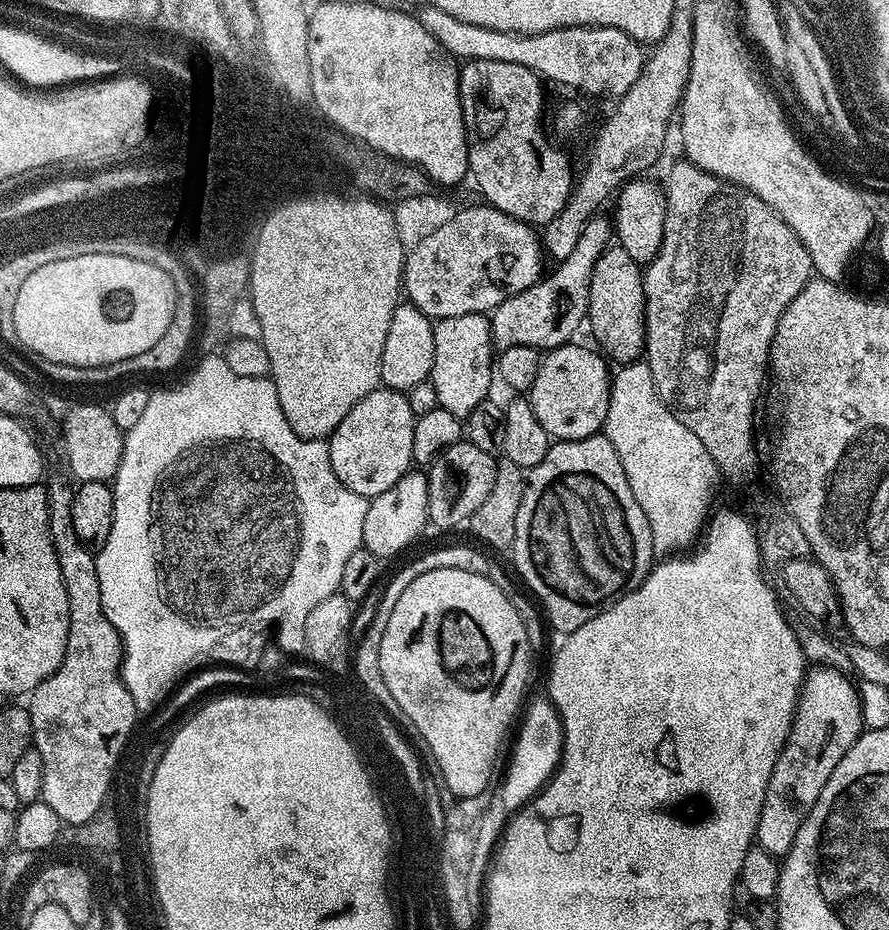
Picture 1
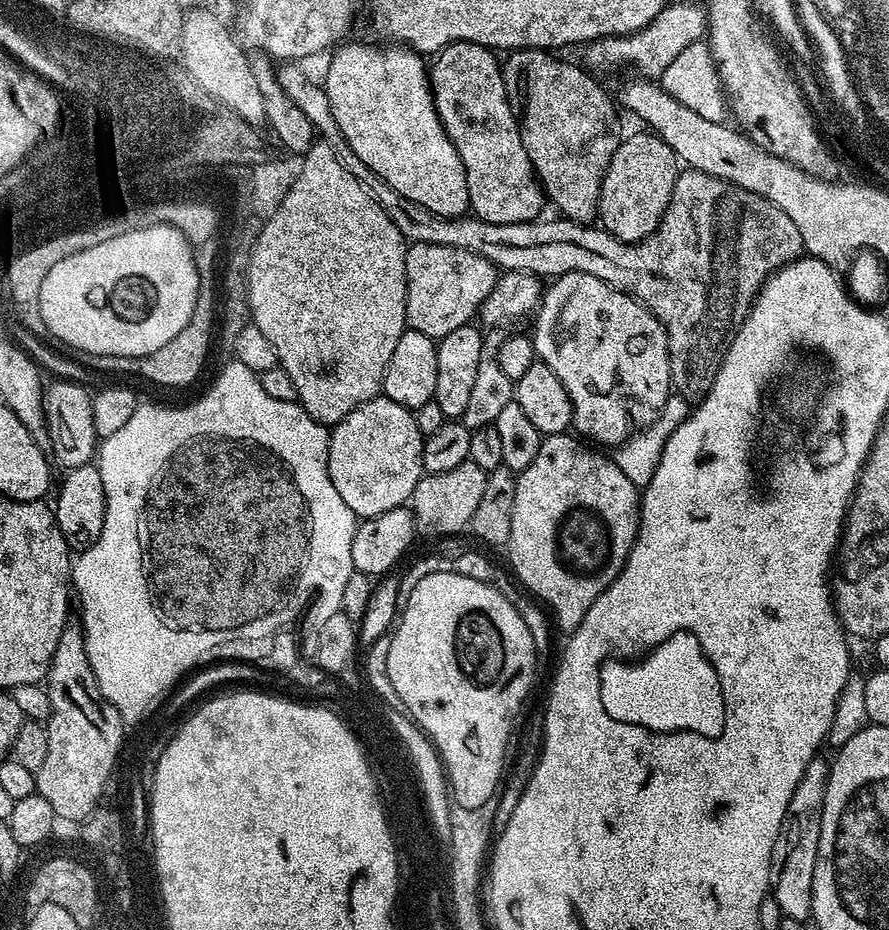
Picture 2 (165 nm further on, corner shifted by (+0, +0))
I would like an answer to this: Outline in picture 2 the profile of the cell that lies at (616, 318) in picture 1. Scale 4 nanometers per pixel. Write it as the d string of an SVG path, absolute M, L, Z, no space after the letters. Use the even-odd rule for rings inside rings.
M522 48L509 56L512 57L508 61L505 59L502 64L504 85L512 112L518 118L522 146L532 163L532 171L536 173L536 179L551 207L553 204L563 219L591 225L600 211L600 195L607 167L622 141L621 113L618 111L617 101L612 96L608 97L607 90L592 77L595 75L591 71L585 70L579 63L576 65L568 60L559 60L556 57L559 55L551 51Z

